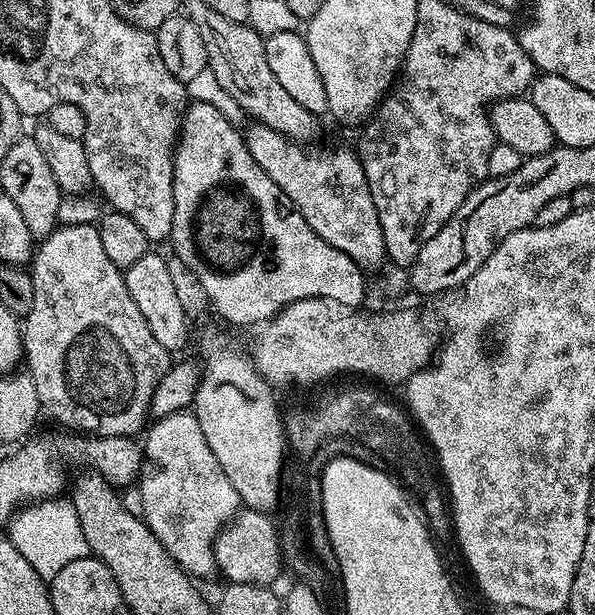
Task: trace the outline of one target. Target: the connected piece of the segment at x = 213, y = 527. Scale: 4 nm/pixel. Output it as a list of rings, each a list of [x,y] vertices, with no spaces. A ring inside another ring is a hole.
[[[178,410],[175,414],[152,421],[146,434],[145,458],[150,465],[152,462],[155,467],[151,471],[148,469],[142,475],[137,486],[141,492],[141,504],[143,505],[141,517],[184,573],[195,580],[207,578],[211,573],[214,575],[217,570],[215,537],[241,509],[237,488],[233,488],[233,484],[229,484],[229,476],[225,476],[221,464],[217,464],[217,456],[213,456],[209,443],[201,433],[201,424],[197,424],[194,413]]]

